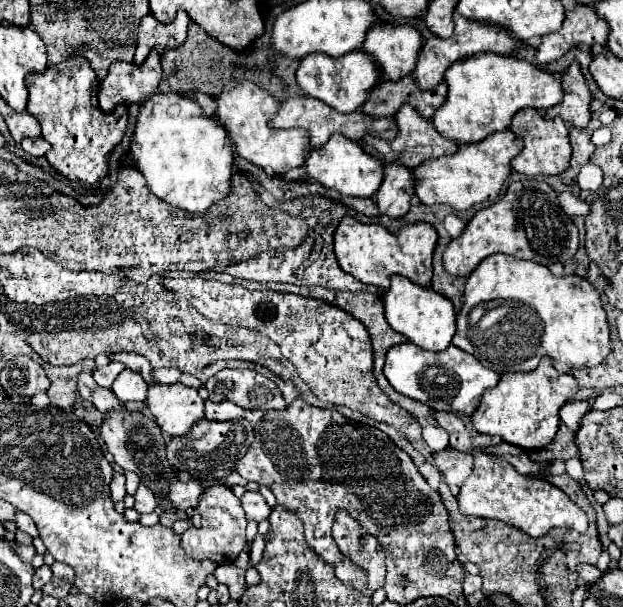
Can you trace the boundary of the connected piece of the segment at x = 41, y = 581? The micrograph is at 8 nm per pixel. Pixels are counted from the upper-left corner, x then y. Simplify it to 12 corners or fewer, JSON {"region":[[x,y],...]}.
{"region":[[42,566],[34,572],[34,590],[42,590],[50,578],[50,566]]}

